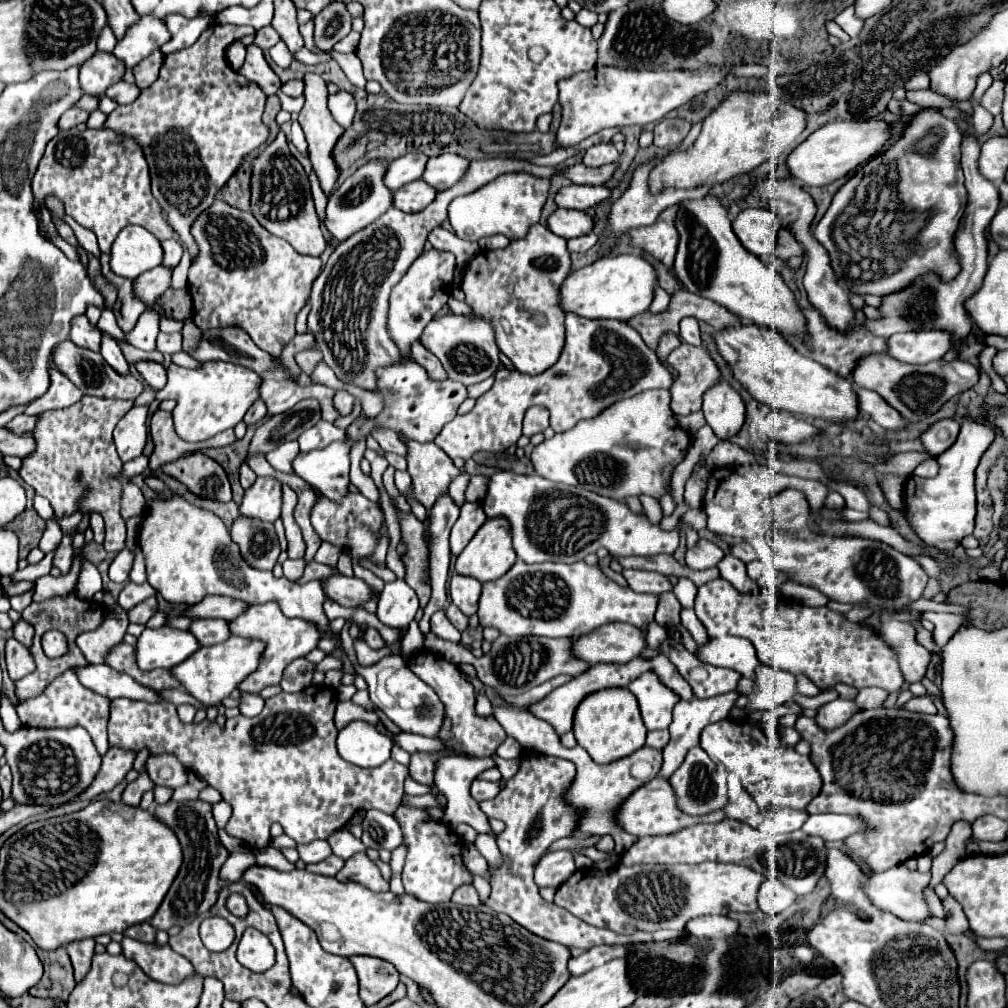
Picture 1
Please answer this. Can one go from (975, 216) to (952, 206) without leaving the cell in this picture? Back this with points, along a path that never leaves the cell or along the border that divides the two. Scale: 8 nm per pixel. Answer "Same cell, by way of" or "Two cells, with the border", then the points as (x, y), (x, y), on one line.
Two cells, with the border (961, 269), (959, 254), (954, 244), (955, 235), (962, 225), (968, 201), (965, 176), (961, 167), (961, 153)

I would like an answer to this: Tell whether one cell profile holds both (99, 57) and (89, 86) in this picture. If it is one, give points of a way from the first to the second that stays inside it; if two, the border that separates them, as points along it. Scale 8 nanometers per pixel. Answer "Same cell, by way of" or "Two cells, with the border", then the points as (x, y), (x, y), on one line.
Same cell, by way of (106, 79), (102, 83)

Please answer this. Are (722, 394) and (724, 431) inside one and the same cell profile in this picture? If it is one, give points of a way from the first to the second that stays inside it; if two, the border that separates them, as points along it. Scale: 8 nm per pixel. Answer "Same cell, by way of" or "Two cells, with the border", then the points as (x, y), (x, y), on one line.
Same cell, by way of (717, 420)

